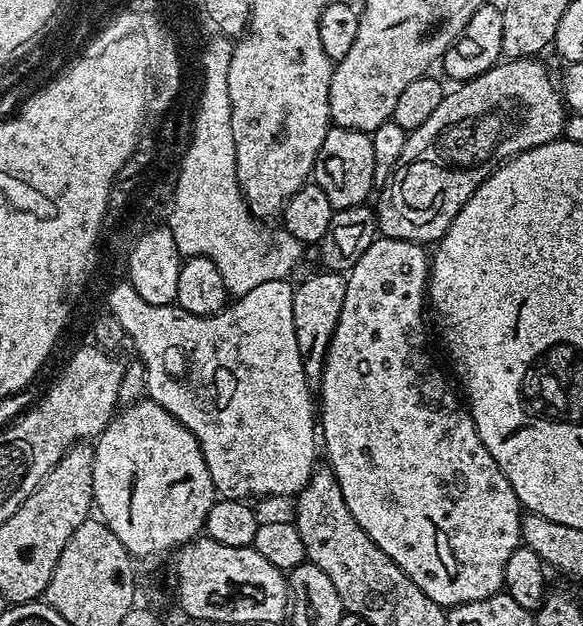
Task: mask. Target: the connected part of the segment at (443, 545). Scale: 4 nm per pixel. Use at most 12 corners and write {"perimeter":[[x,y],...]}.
{"perimeter":[[431,255],[347,275],[319,431],[363,533],[443,608],[523,508],[425,344]]}

